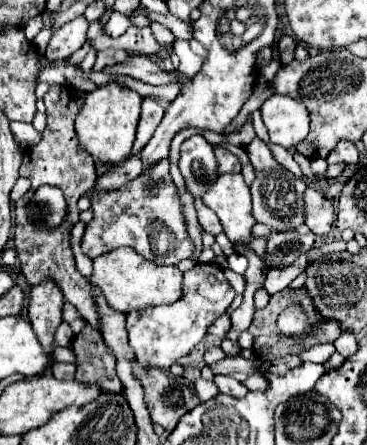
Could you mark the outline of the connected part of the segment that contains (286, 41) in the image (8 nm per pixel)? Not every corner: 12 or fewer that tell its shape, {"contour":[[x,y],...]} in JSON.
{"contour":[[282,36],[278,42],[280,62],[294,60],[296,40]]}

